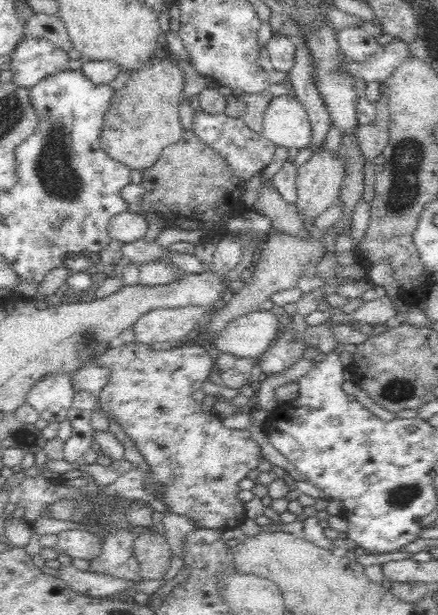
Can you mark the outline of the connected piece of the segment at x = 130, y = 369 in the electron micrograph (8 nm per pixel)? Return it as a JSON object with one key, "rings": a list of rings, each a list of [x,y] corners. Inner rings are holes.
{"rings":[[[135,342],[130,344],[116,343],[115,345],[107,348],[105,352],[97,354],[91,362],[107,369],[110,375],[108,383],[103,386],[103,390],[98,394],[99,407],[101,408],[103,415],[105,415],[105,418],[113,418],[113,420],[119,424],[119,428],[121,428],[123,434],[125,434],[125,436],[134,443],[136,449],[141,453],[141,455],[143,455],[145,462],[151,469],[151,475],[143,478],[145,490],[147,490],[149,494],[153,494],[153,496],[155,490],[163,490],[165,497],[155,498],[162,501],[166,509],[173,513],[177,513],[177,515],[187,517],[200,528],[226,531],[240,527],[246,521],[247,517],[245,508],[243,508],[244,503],[237,498],[237,493],[241,491],[239,483],[241,483],[243,479],[247,479],[247,477],[249,477],[249,473],[258,472],[258,465],[261,461],[260,446],[252,439],[251,433],[248,429],[235,430],[224,427],[223,421],[219,420],[219,418],[211,412],[205,413],[202,410],[201,403],[198,403],[193,399],[193,394],[201,390],[203,383],[208,381],[209,375],[213,373],[213,367],[215,367],[213,354],[209,347],[205,347],[203,345],[177,345],[176,347],[168,350],[153,350],[150,346],[141,345]]]}

